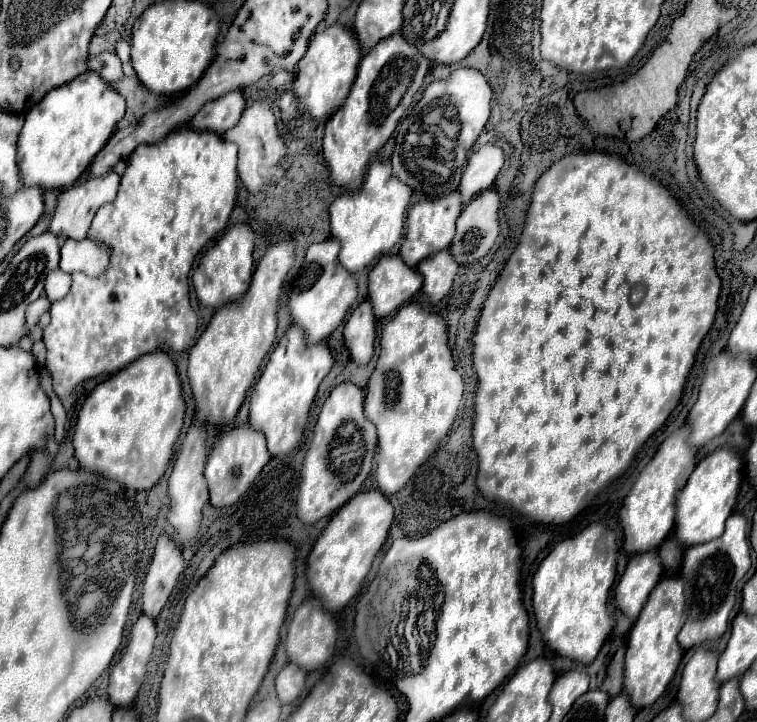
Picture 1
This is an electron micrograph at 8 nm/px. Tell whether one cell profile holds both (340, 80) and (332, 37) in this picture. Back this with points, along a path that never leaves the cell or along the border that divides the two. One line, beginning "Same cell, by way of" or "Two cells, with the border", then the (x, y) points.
Same cell, by way of (334, 74)

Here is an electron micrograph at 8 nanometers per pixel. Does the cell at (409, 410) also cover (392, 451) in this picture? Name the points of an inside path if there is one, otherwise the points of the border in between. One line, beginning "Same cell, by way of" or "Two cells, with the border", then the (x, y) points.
Same cell, by way of (406, 431)

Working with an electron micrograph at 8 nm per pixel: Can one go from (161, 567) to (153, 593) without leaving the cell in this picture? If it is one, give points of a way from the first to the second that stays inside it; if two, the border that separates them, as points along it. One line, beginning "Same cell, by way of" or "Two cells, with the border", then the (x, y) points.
Same cell, by way of (152, 580)

